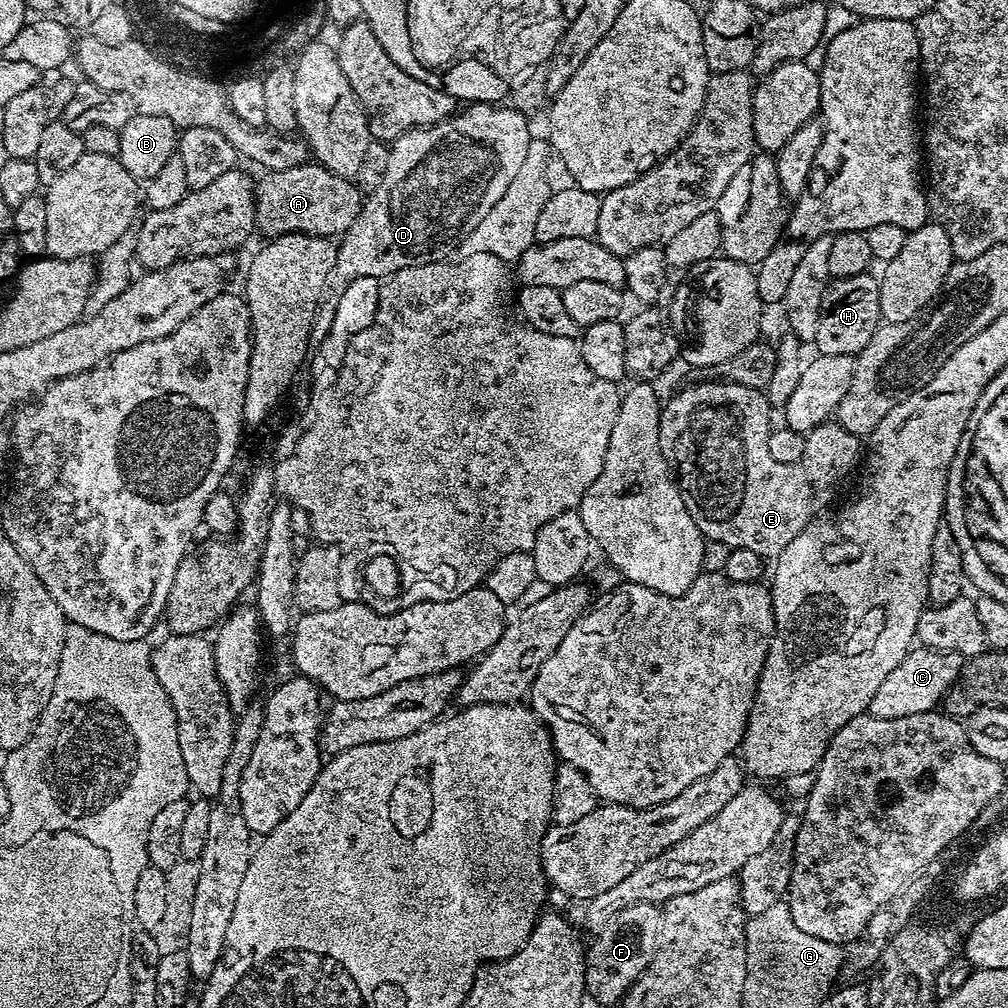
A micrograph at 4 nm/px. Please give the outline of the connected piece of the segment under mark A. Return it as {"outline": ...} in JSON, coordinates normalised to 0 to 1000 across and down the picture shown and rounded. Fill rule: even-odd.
{"outline":[[[303,161],[288,169],[263,170],[261,174],[252,187],[254,226],[259,235],[299,230],[305,234],[336,236],[351,224],[357,211],[359,191],[346,176],[331,173],[313,161]]]}

